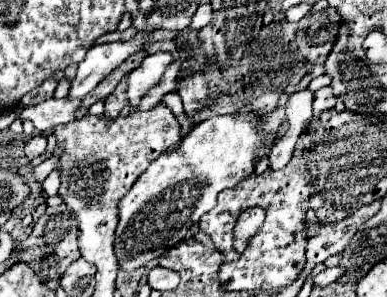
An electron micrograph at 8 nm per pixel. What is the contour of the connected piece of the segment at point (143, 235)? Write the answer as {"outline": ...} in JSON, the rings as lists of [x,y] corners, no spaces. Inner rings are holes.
{"outline":[[[215,115],[207,121],[201,121],[191,129],[191,133],[183,139],[181,147],[159,155],[147,171],[135,181],[131,191],[119,201],[117,205],[117,215],[119,215],[119,225],[115,231],[115,257],[117,263],[123,271],[135,271],[139,267],[145,267],[149,261],[159,259],[167,247],[175,247],[181,243],[191,225],[199,223],[199,219],[211,211],[217,205],[217,195],[227,189],[235,187],[243,177],[251,175],[255,169],[255,159],[259,155],[267,155],[271,143],[263,141],[261,135],[255,129],[259,115]]]}

